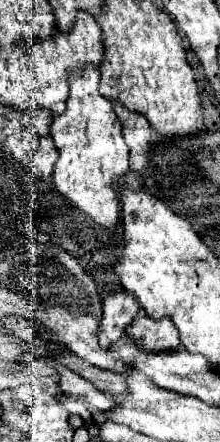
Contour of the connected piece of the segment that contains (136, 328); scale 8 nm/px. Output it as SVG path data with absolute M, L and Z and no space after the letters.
M137 316L127 328L125 328L129 338L135 338L135 342L139 342L139 346L143 346L143 350L175 350L179 346L179 332L177 326L173 324L171 318L151 318L151 316Z

